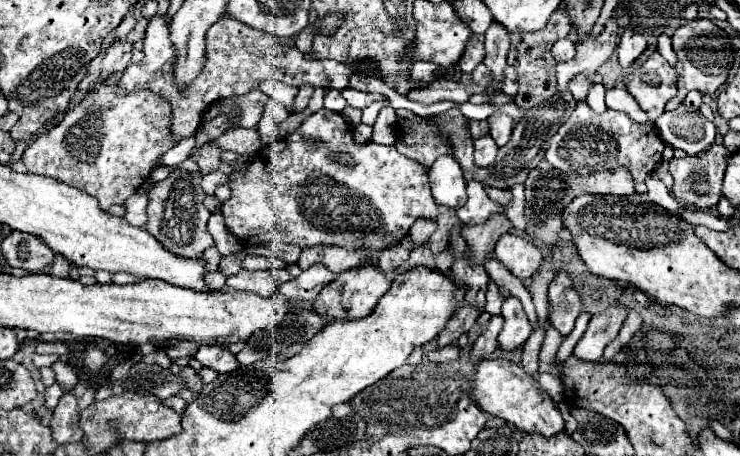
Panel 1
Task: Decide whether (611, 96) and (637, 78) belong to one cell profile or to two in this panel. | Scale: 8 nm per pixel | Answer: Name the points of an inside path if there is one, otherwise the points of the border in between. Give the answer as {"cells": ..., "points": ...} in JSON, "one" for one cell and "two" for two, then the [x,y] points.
{"cells":"two","points":[[626,88],[628,93],[632,95],[638,102],[638,105],[646,112],[651,124]]}

